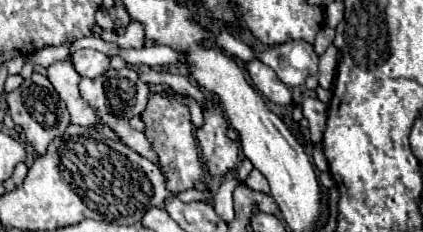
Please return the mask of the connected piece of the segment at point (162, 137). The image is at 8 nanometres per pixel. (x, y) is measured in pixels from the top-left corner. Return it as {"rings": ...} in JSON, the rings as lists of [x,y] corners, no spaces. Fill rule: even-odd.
{"rings":[[[152,92],[146,110],[140,114],[144,122],[144,134],[158,156],[158,168],[164,176],[166,190],[174,196],[190,190],[196,182],[204,182],[204,168],[198,154],[198,144],[194,142],[194,126],[190,120],[190,108],[176,100],[174,92]]]}

